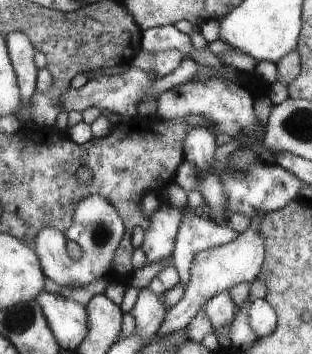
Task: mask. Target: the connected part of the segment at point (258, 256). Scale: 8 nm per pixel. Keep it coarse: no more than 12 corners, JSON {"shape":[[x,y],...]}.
{"shape":[[265,212],[227,244],[195,254],[183,297],[157,334],[185,328],[213,295],[257,278]]}

